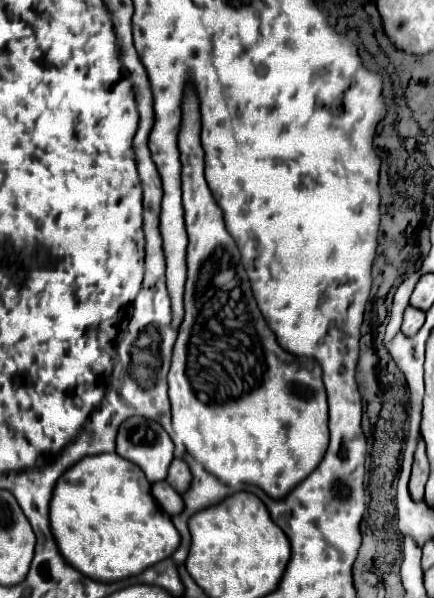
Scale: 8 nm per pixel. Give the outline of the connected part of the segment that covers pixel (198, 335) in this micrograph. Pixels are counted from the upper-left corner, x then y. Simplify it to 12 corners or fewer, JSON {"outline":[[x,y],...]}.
{"outline":[[204,178],[188,230],[174,432],[222,484],[284,498],[328,448],[322,368],[280,348]]}

